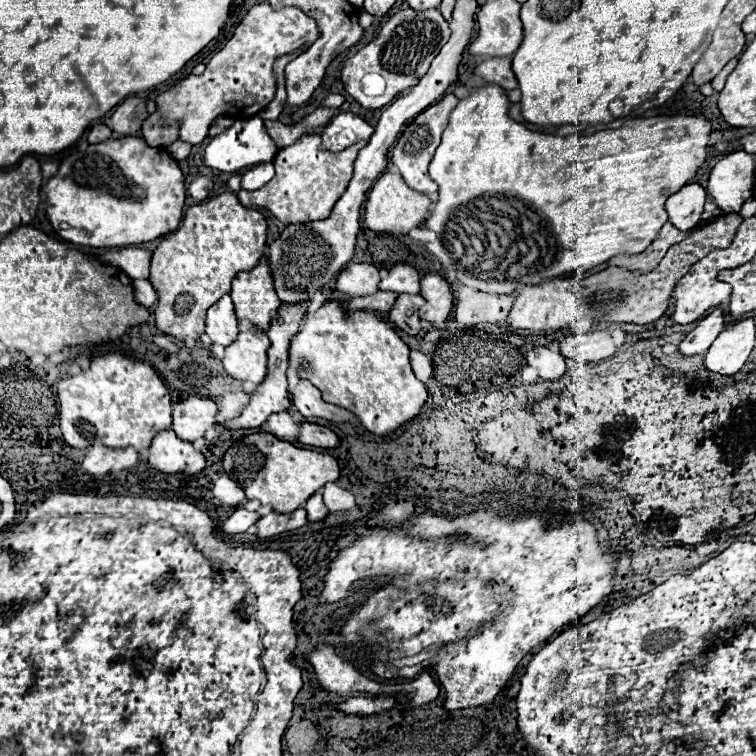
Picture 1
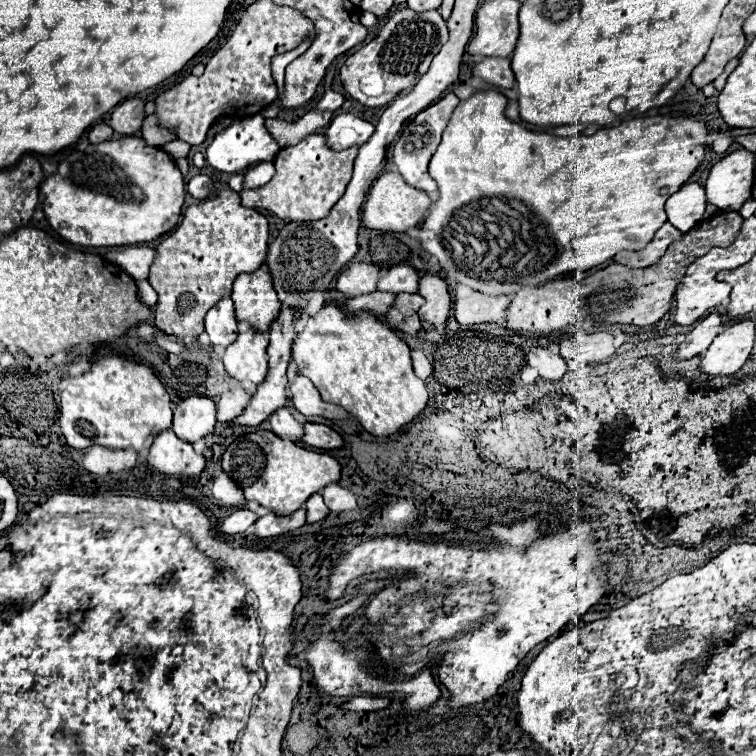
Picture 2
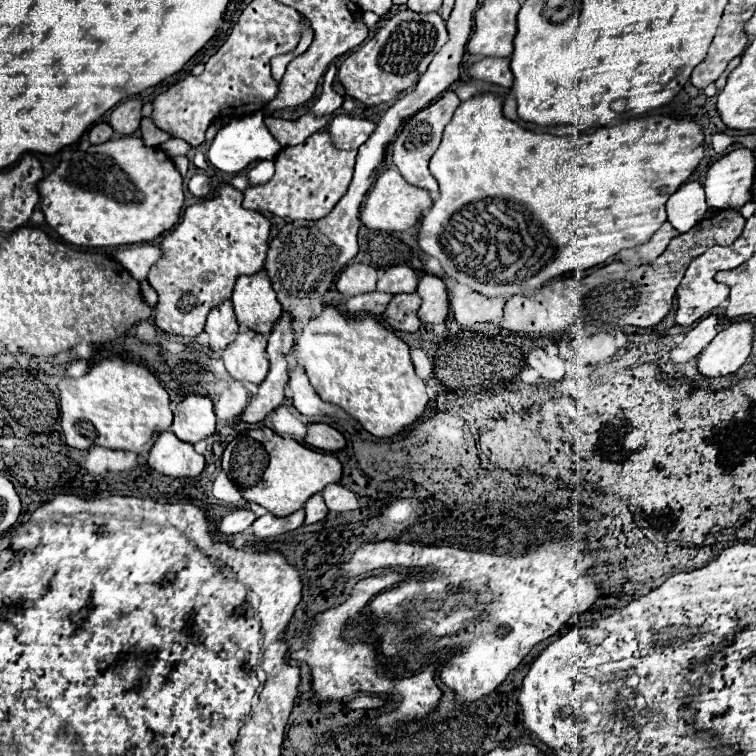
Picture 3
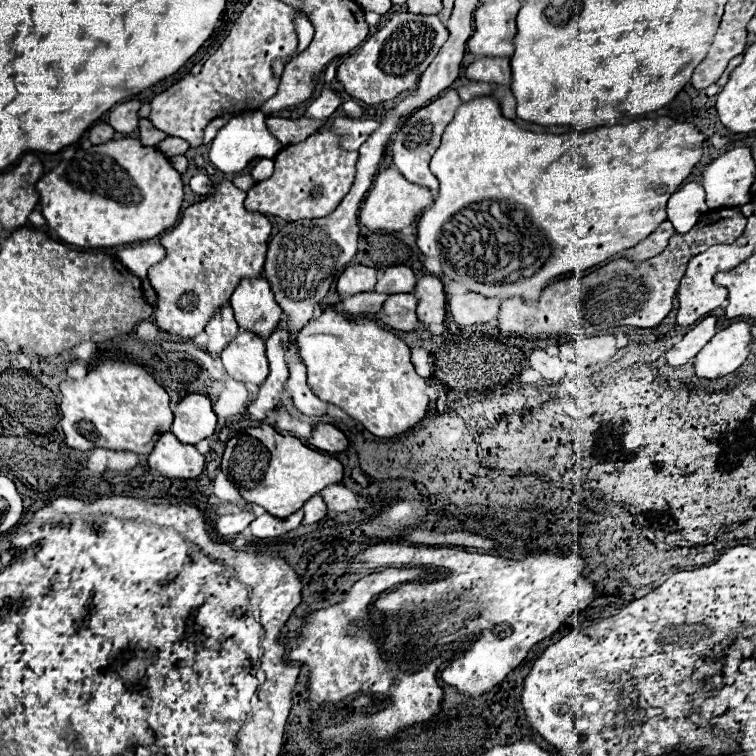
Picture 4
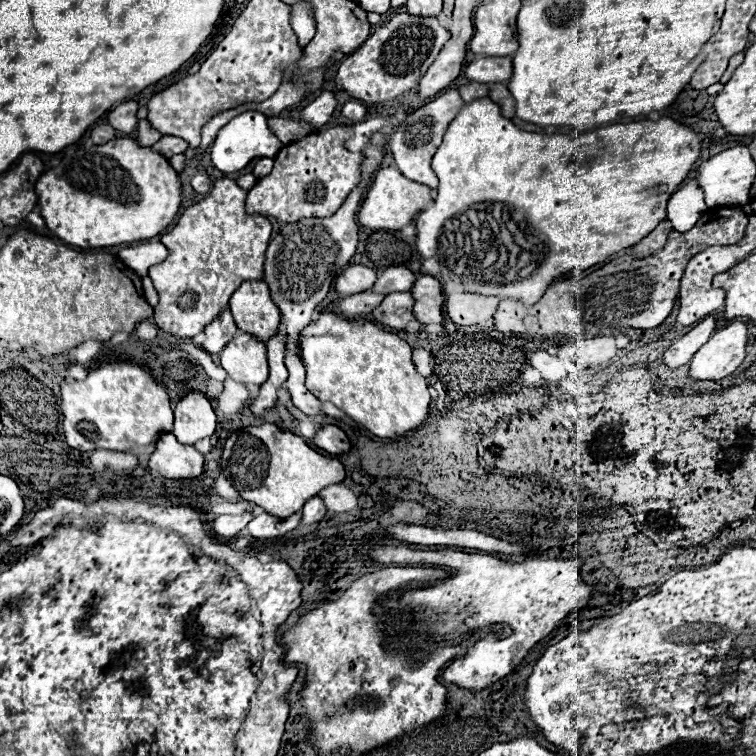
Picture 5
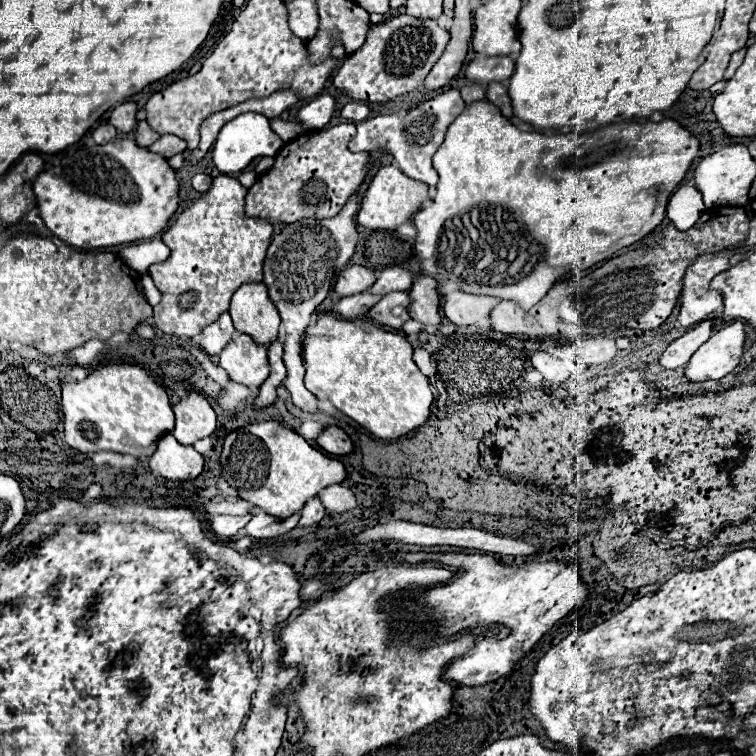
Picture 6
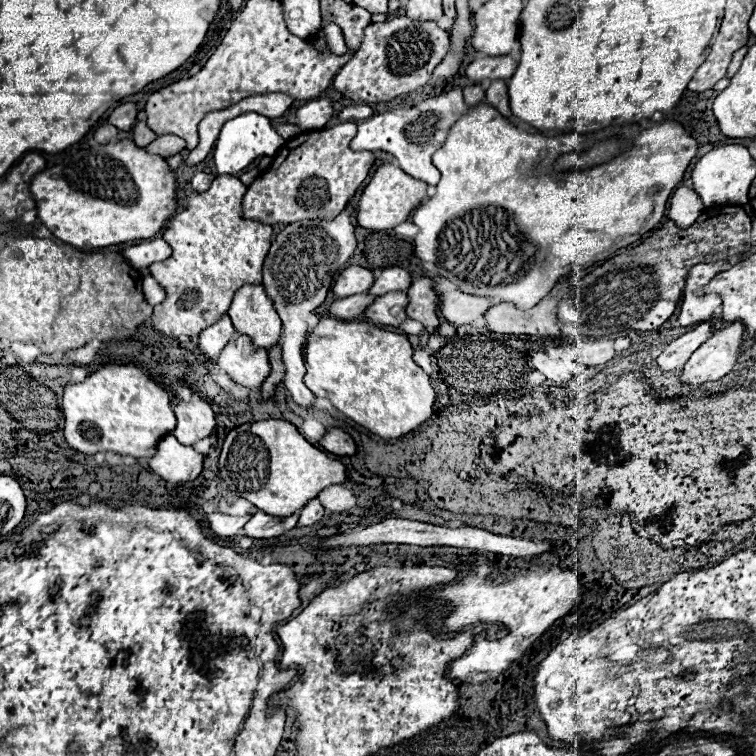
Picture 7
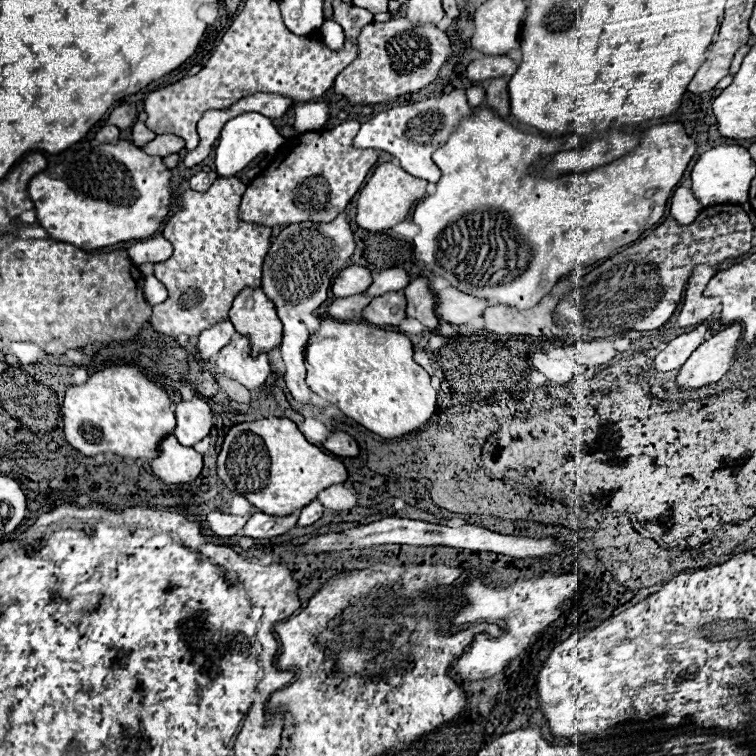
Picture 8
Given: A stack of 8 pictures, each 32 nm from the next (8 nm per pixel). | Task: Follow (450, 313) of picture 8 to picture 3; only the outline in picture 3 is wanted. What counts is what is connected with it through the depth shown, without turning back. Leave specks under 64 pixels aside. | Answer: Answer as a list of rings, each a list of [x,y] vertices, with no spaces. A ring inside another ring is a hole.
[[[470,292],[466,296],[450,296],[450,310],[454,320],[460,326],[472,326],[480,322],[494,322],[502,320],[502,308],[506,298],[486,298],[478,292]]]

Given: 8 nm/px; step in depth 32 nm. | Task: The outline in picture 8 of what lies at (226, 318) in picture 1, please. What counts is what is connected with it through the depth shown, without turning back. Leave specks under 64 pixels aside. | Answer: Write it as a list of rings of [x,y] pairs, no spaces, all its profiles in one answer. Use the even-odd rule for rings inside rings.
[[[220,322],[208,330],[204,330],[200,334],[200,342],[198,342],[198,354],[204,362],[214,362],[216,354],[232,340],[232,336],[236,334],[232,322]]]

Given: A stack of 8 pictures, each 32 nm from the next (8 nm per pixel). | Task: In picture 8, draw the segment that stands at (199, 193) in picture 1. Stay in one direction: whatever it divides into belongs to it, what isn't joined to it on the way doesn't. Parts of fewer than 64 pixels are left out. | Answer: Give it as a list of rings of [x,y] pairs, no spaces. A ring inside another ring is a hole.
[[[198,172],[196,176],[190,178],[190,188],[196,192],[206,192],[216,178],[218,178],[216,172]]]

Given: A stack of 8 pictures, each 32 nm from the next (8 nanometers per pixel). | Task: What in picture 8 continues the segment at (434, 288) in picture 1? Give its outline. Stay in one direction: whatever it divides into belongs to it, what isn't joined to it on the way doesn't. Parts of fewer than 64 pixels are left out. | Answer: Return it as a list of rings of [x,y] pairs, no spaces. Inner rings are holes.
[[[426,278],[410,280],[410,286],[404,290],[406,296],[406,314],[408,318],[420,320],[426,328],[434,330],[438,326],[438,316],[434,314],[434,294],[428,288]]]

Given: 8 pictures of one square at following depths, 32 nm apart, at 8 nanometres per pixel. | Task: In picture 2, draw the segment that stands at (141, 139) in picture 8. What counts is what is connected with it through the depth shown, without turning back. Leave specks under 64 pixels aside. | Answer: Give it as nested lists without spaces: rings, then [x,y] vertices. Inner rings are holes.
[[[146,116],[142,122],[142,138],[146,140],[148,146],[162,146],[162,144],[174,140],[176,134],[172,130],[160,128],[156,122],[156,116]]]

